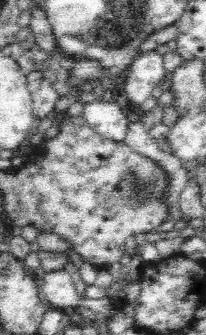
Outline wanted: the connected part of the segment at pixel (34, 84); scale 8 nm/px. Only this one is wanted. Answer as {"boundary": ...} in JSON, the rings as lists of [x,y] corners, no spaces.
{"boundary":[[[32,70],[25,75],[27,90],[30,92],[34,116],[42,119],[54,111],[54,104],[62,96],[54,89],[53,82],[42,72]]]}

